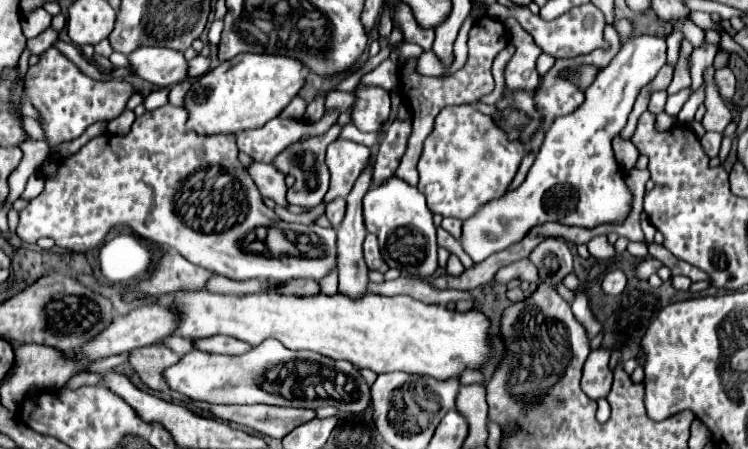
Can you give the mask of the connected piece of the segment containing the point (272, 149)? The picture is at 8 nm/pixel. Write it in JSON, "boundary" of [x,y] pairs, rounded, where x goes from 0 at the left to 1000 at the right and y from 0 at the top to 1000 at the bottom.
{"boundary":[[[441,252],[417,278],[406,278],[393,265],[369,261],[361,274],[356,274],[353,283],[324,292],[316,305],[316,318],[318,318],[318,332],[326,336],[329,345],[334,345],[340,359],[364,363],[364,354],[388,318],[393,318],[404,305],[436,296],[447,278],[449,261],[452,261],[449,252]]]}

